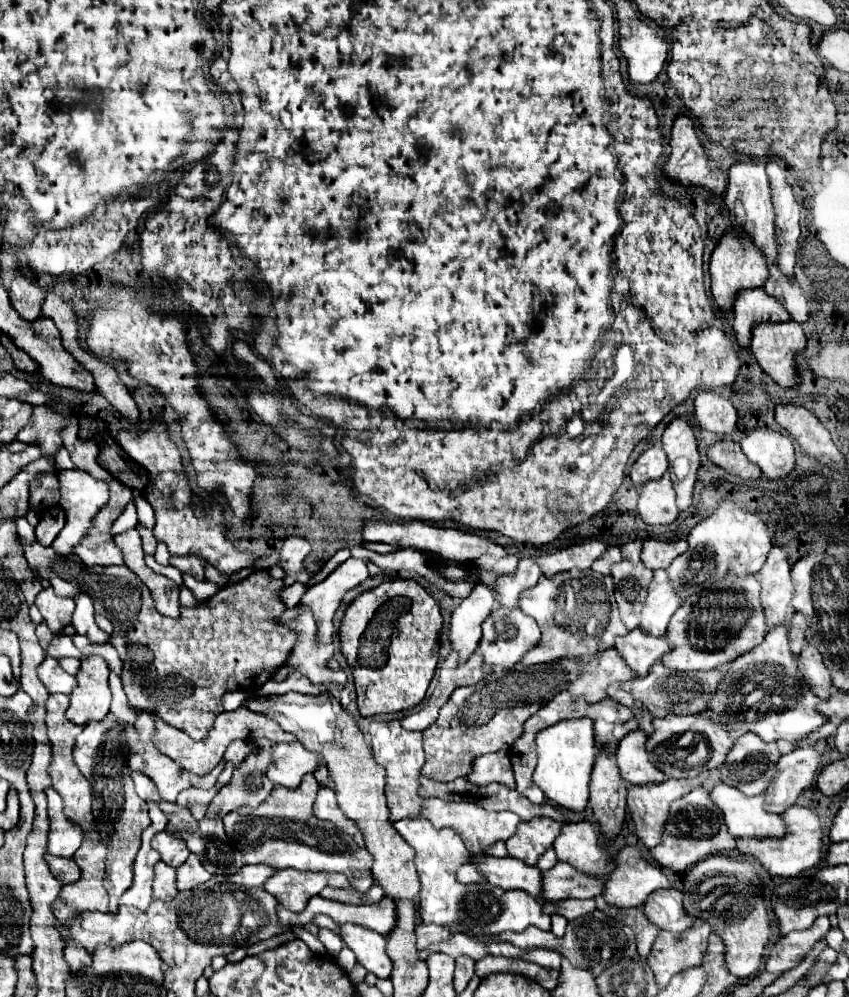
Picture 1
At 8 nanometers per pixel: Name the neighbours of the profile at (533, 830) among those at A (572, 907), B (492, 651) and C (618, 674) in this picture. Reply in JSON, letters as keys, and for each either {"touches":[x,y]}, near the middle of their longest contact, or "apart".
{"A":"apart","B":"apart","C":"apart"}

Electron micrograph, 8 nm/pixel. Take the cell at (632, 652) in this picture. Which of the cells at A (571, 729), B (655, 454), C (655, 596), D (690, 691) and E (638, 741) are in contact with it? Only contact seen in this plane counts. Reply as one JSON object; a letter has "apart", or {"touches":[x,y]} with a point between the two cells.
{"A":"apart","B":"apart","C":{"touches":[650,634]},"D":{"touches":[647,670]},"E":"apart"}

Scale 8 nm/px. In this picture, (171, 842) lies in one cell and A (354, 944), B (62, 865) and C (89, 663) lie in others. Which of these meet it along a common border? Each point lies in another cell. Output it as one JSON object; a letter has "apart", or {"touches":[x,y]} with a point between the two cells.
{"A":"apart","B":"apart","C":"apart"}

